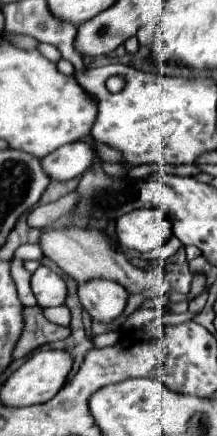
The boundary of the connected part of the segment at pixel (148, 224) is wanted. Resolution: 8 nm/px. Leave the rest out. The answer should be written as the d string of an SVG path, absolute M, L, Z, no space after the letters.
M139 208L117 220L117 240L137 252L151 252L173 236L171 220L159 208Z

